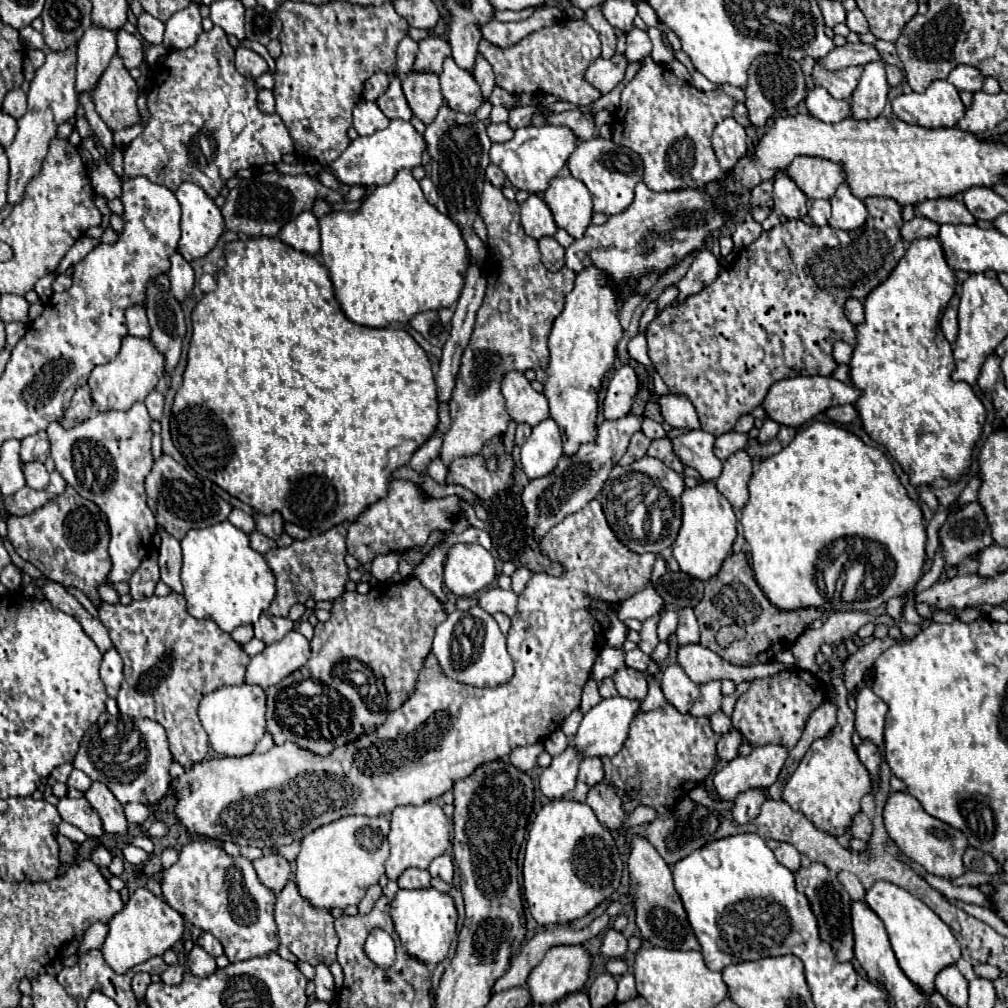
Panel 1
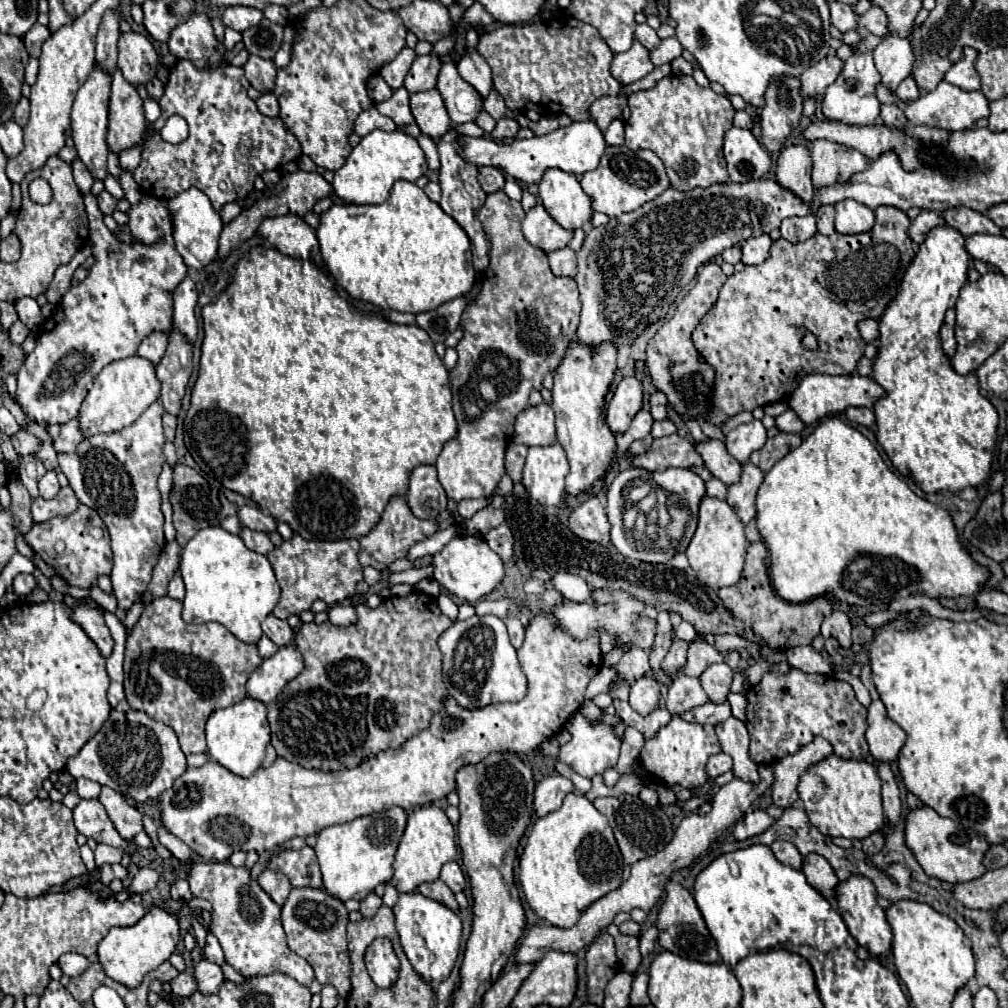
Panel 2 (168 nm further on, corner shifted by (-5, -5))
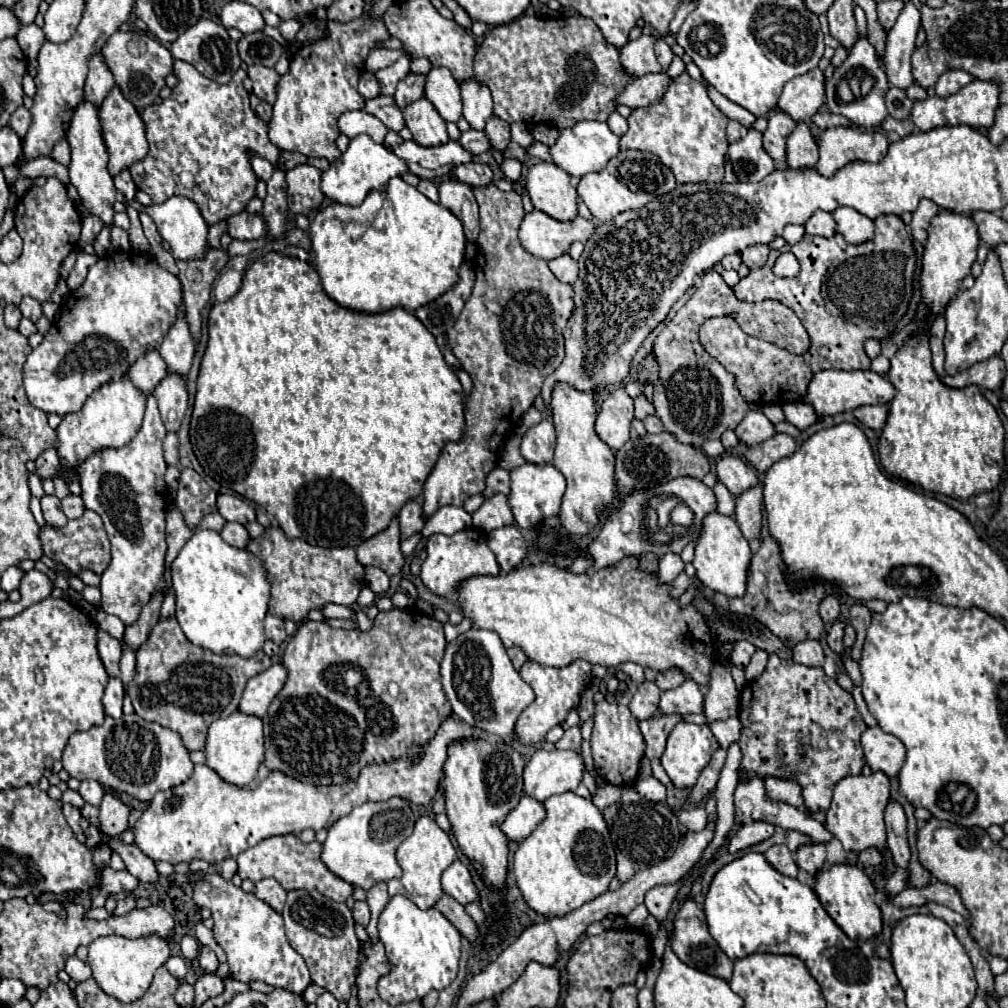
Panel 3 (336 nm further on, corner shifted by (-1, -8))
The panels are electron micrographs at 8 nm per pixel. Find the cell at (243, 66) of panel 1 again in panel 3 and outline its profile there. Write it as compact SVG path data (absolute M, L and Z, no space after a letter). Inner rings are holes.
M249 66L247 74L253 82L253 94L257 98L273 104L275 102L275 84L279 80L279 74L267 66Z

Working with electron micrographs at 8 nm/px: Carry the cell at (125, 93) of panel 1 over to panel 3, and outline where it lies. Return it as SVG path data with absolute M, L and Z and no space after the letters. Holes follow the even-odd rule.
M115 86L103 100L99 108L99 118L103 126L103 140L109 152L109 174L111 176L129 168L133 162L139 162L141 158L145 158L145 154L149 152L149 146L145 142L145 124L141 122L137 108L121 94L119 86Z

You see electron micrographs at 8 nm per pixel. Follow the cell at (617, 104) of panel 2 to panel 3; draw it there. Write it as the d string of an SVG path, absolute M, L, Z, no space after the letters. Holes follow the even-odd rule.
M645 74L635 78L619 96L617 104L625 104L629 108L649 106L661 98L671 78L667 74Z

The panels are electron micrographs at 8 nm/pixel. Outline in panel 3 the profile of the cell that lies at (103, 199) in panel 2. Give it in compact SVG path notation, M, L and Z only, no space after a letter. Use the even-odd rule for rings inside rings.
M89 214L87 218L83 218L83 230L81 230L81 240L79 240L79 246L83 244L93 244L93 240L97 238L97 234L101 232L103 228L103 222L101 218Z

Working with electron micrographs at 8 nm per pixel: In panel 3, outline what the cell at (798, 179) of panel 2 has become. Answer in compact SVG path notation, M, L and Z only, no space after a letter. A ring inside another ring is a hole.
M799 122L795 132L787 138L787 168L803 170L805 166L815 166L819 158L817 144L805 122Z

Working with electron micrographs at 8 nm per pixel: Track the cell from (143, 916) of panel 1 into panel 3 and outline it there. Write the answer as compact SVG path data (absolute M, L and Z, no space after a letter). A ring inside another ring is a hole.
M151 934L145 938L123 938L123 936L101 936L89 946L89 966L93 970L93 978L97 984L119 1002L133 1002L141 998L159 966L163 966L169 958L169 944L165 938Z

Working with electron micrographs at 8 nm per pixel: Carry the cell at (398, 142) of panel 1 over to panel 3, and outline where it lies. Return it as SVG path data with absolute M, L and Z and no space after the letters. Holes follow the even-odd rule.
M361 134L351 140L349 148L341 154L341 158L335 160L331 168L321 176L321 190L333 202L359 206L369 194L369 190L385 190L389 178L405 176L407 172L409 168L405 166L405 162L401 162L401 158L397 158L383 144L373 142L367 134Z

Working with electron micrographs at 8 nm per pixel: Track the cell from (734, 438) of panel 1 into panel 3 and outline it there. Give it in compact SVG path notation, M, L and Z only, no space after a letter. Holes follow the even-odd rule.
M749 410L749 414L735 428L735 434L741 444L755 446L755 444L761 444L767 438L771 438L775 434L775 428L761 410Z

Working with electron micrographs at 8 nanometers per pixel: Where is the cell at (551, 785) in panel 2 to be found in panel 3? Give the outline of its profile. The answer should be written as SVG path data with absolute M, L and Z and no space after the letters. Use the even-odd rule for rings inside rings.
M527 794L521 798L519 806L509 812L509 816L503 822L503 832L509 836L509 840L523 840L527 838L545 818L543 802L537 802L537 798L529 798Z

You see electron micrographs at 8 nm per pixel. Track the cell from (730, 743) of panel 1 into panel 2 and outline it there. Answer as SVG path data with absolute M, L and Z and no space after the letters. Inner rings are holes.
M725 753L711 755L709 761L707 761L707 775L709 775L711 779L715 779L717 775L731 771L731 765L733 765L733 761L729 759L729 755L725 755Z

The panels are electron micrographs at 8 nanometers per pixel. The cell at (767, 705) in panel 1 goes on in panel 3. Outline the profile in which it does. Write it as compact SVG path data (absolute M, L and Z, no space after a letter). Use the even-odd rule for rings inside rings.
M775 654L769 656L765 672L747 684L741 692L741 708L739 708L739 720L743 724L743 736L741 736L741 768L747 772L755 772L759 776L781 776L781 778L797 778L803 786L803 798L805 806L811 812L825 812L831 804L833 784L839 782L845 776L861 774L861 768L865 764L863 748L859 744L859 738L867 724L863 722L855 700L851 692L843 690L833 678L829 678L823 668L809 668L795 664L793 660L783 660ZM835 730L835 736L839 740L837 748L831 750L827 746L827 732Z

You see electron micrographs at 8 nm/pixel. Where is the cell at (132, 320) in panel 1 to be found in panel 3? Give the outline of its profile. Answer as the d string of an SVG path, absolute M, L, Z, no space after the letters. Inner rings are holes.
M149 350L149 354L137 358L137 362L129 368L129 376L133 384L145 394L153 392L153 388L159 384L165 372L167 372L165 362L161 362L161 354L157 354L157 350Z

